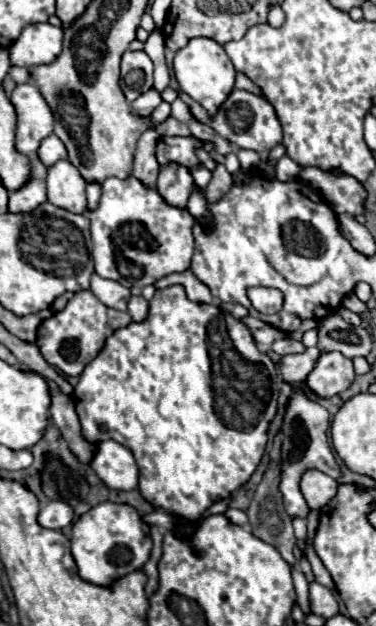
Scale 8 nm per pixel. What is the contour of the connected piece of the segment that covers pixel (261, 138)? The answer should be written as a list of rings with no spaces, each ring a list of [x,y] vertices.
[[[235,88],[235,90],[229,94],[227,102],[219,108],[217,116],[211,120],[211,116],[207,116],[207,112],[205,112],[199,104],[195,104],[185,92],[179,90],[177,94],[179,94],[179,98],[181,98],[185,104],[189,104],[189,108],[191,108],[191,112],[193,112],[193,116],[195,116],[197,120],[209,124],[219,136],[229,138],[229,142],[233,142],[233,144],[239,146],[239,148],[249,148],[249,150],[255,150],[255,152],[259,152],[259,154],[267,154],[267,152],[269,152],[273,146],[277,146],[277,144],[281,142],[281,138],[283,138],[283,130],[281,130],[281,124],[277,122],[277,114],[275,114],[273,106],[271,106],[263,96],[255,96],[255,94],[251,94],[251,92],[245,92],[245,90],[237,90],[237,88]]]

